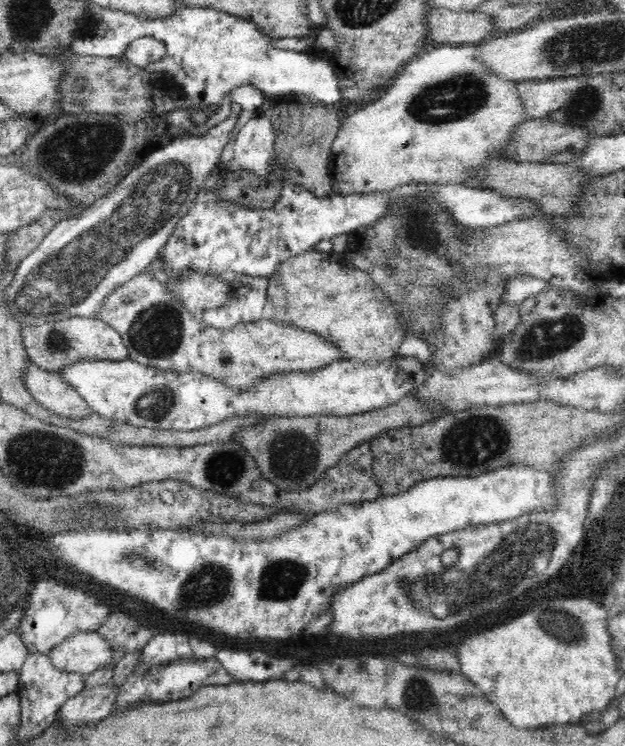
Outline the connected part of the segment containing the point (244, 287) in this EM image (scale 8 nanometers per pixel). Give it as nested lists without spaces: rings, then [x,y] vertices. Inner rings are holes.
[[[237,275],[231,282],[233,293],[225,305],[199,314],[204,324],[215,330],[230,330],[234,325],[258,322],[266,304],[269,277]]]

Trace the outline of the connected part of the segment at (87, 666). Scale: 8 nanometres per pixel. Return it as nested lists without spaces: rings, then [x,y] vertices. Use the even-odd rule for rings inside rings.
[[[98,631],[73,634],[48,652],[54,668],[88,676],[113,663],[113,650]]]

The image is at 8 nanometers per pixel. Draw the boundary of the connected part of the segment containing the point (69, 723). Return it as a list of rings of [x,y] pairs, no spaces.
[[[111,682],[89,689],[84,688],[60,706],[55,722],[62,720],[62,724],[68,730],[74,730],[80,724],[100,722],[102,718],[112,714],[118,692],[119,687]]]

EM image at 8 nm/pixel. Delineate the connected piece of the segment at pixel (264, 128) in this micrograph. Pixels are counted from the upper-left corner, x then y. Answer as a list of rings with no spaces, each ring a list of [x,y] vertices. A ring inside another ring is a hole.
[[[256,111],[240,128],[234,146],[234,157],[226,162],[226,171],[239,175],[252,173],[268,180],[276,143],[274,127],[268,116]]]

